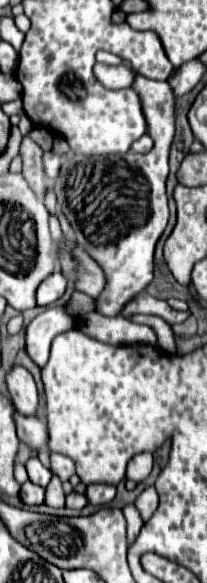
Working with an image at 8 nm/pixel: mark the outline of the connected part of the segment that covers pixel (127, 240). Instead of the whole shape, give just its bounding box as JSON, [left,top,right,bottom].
[53,75,175,317]

